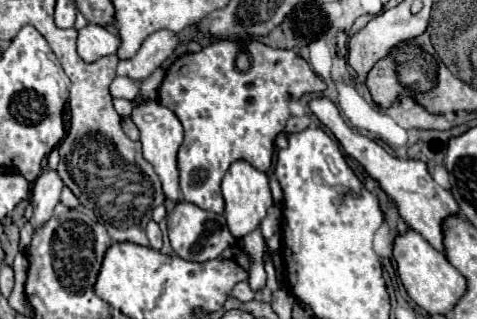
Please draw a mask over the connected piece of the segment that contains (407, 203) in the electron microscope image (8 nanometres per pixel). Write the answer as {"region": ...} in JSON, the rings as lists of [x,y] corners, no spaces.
{"region":[[[324,96],[322,98],[312,98],[308,102],[308,106],[316,114],[316,118],[336,136],[336,140],[340,142],[344,152],[350,158],[358,160],[366,168],[366,172],[374,180],[378,180],[380,188],[398,204],[398,210],[400,210],[400,216],[404,218],[404,222],[412,230],[420,232],[438,252],[444,252],[444,222],[450,216],[460,216],[460,208],[458,208],[454,196],[432,180],[432,176],[428,172],[428,164],[422,162],[422,160],[400,160],[396,156],[390,156],[376,140],[352,130],[344,122],[338,106],[330,98],[324,98]]]}

